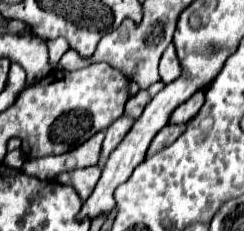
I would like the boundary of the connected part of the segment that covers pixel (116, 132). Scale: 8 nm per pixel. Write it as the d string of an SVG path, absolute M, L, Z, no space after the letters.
M122 114L118 120L114 120L106 128L106 138L104 138L104 144L102 144L102 160L108 158L108 154L122 142L122 138L128 134L128 130L132 128L132 124L134 124L134 118Z

